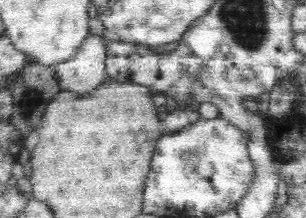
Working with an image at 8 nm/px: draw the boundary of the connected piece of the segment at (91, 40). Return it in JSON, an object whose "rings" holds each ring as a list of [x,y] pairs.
{"rings":[[[107,32],[101,36],[90,33],[72,58],[54,66],[62,90],[87,94],[108,79],[106,42],[110,41],[109,36],[112,37]]]}

